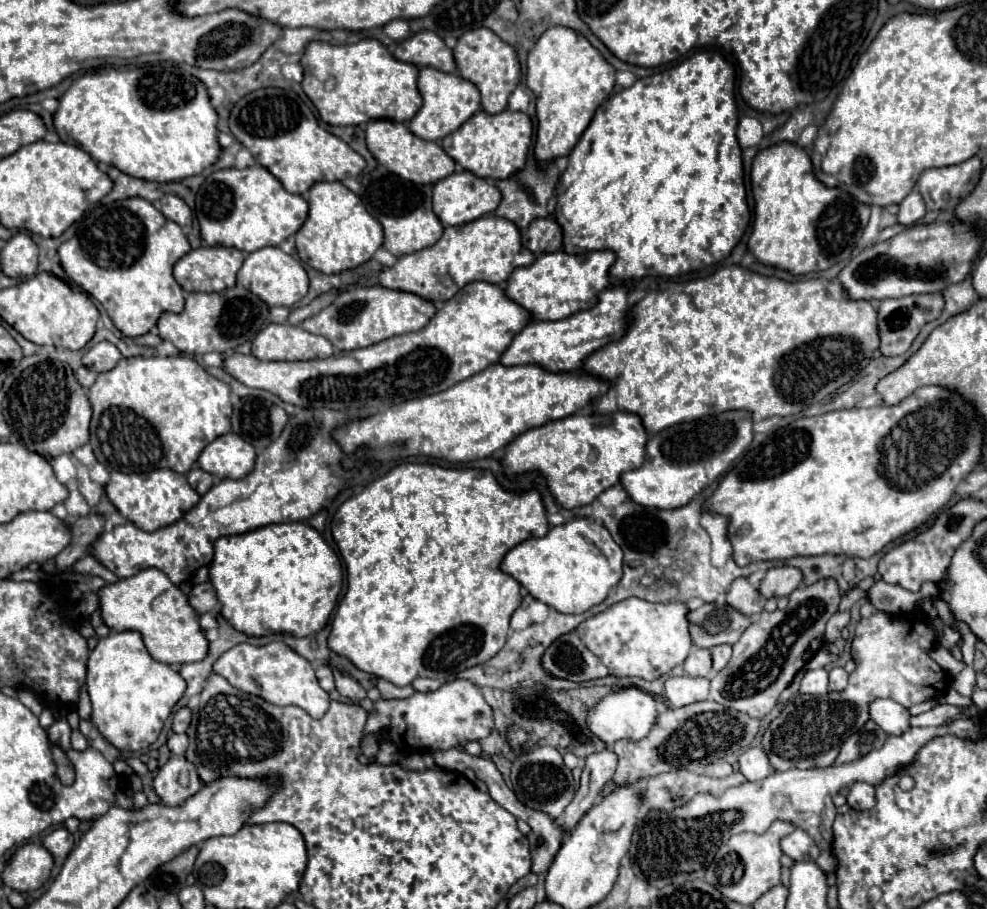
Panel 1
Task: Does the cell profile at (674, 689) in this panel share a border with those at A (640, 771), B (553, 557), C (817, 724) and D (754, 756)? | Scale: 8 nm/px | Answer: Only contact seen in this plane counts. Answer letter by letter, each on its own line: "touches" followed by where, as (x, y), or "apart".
A: touches (688, 704)
B: apart
C: apart
D: apart

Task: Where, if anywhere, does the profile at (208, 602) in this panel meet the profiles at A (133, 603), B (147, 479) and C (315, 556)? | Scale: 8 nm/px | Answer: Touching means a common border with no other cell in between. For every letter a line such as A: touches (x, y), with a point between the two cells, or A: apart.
A: touches (191, 607)
B: apart
C: touches (215, 594)

